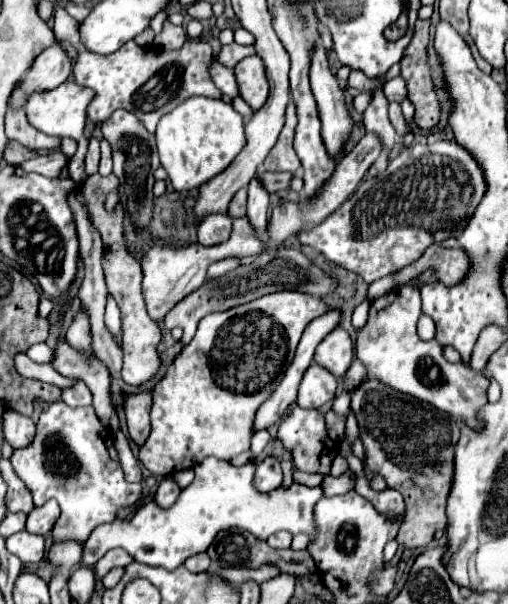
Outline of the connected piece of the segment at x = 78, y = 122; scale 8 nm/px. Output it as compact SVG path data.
M67 80L63 82L61 86L53 88L53 90L45 90L45 92L33 92L27 96L27 102L25 102L25 114L27 114L27 120L33 128L37 128L39 132L43 134L49 134L49 136L69 136L69 138L75 138L79 142L79 154L75 154L77 162L81 164L69 164L69 174L73 178L73 182L77 184L77 188L81 188L85 184L85 170L83 170L83 150L85 150L85 140L87 136L83 134L85 130L85 118L87 118L87 104L91 102L91 90L89 88L83 88L79 84L75 84L73 80Z

